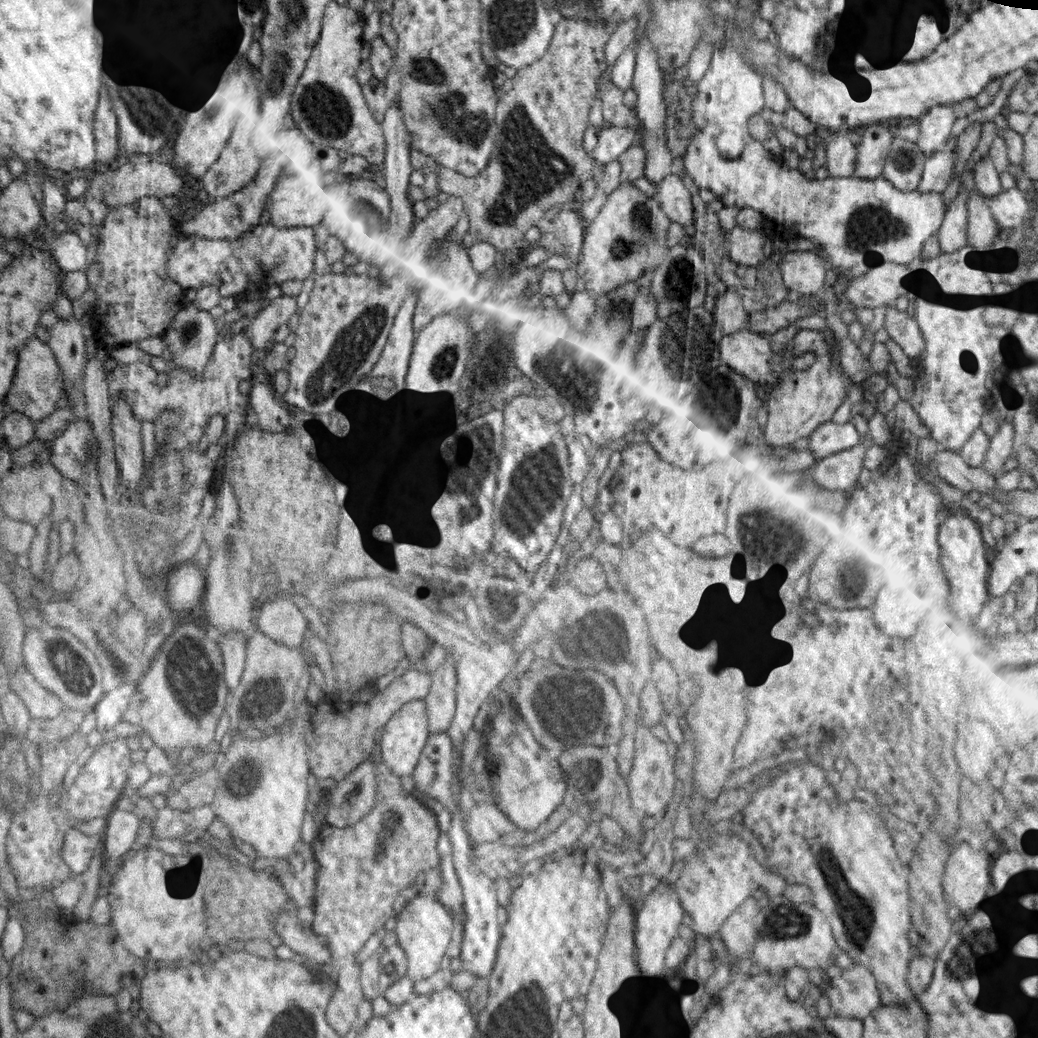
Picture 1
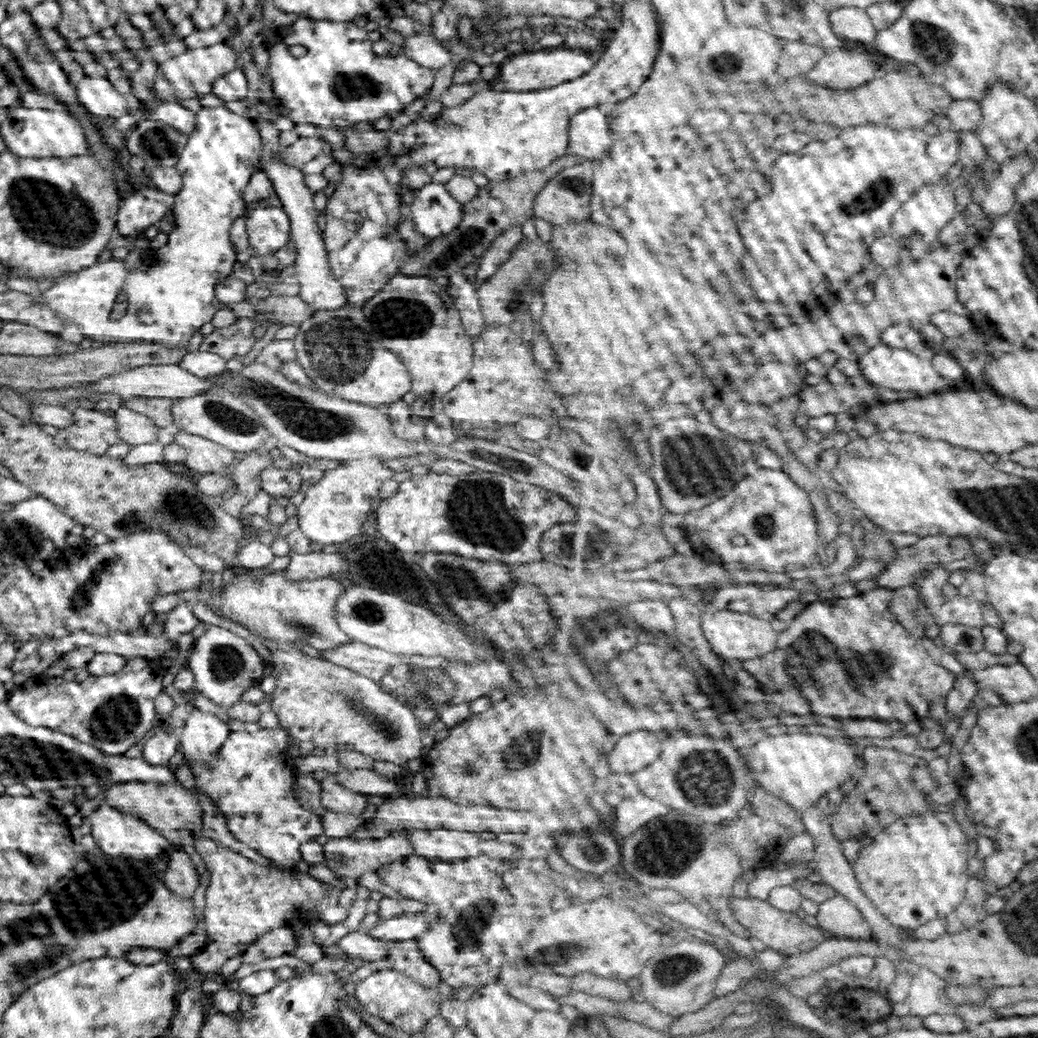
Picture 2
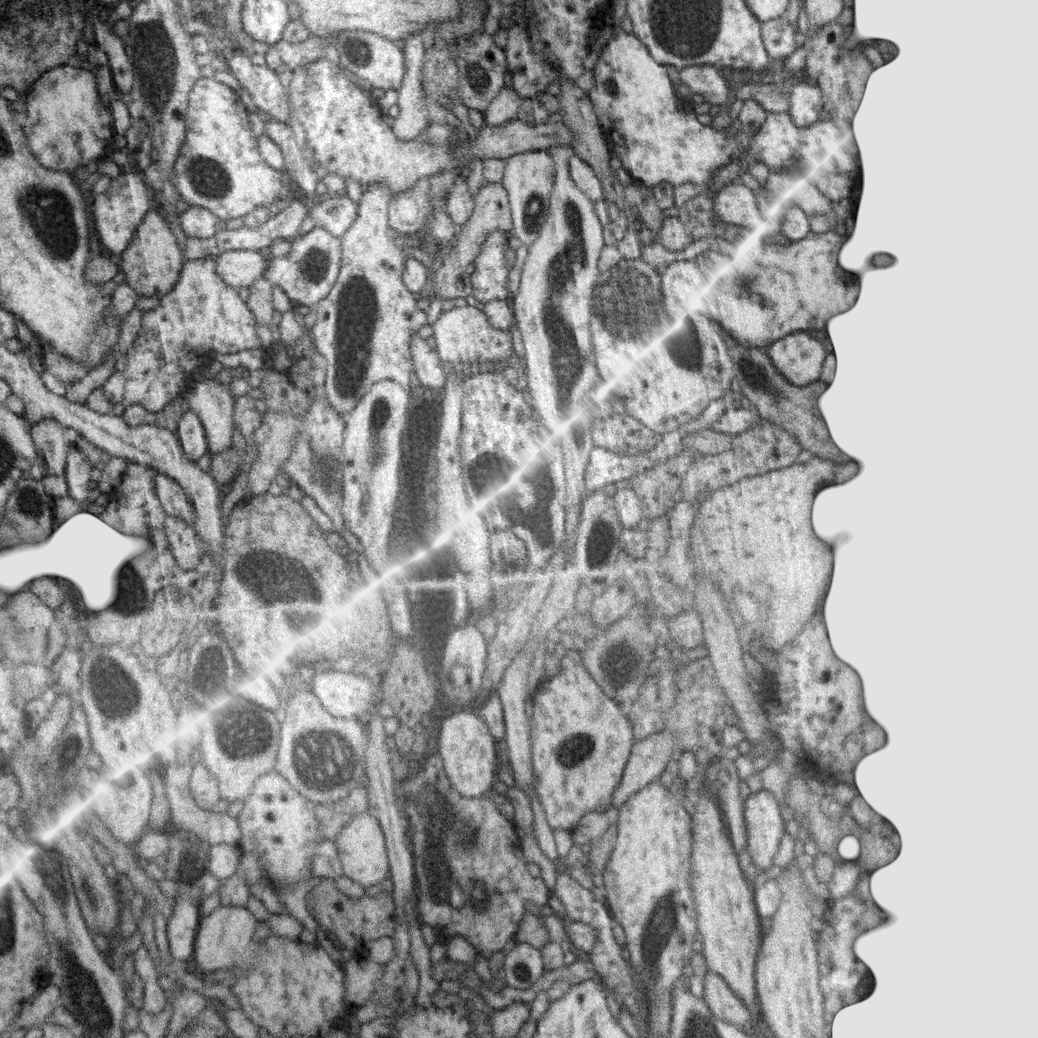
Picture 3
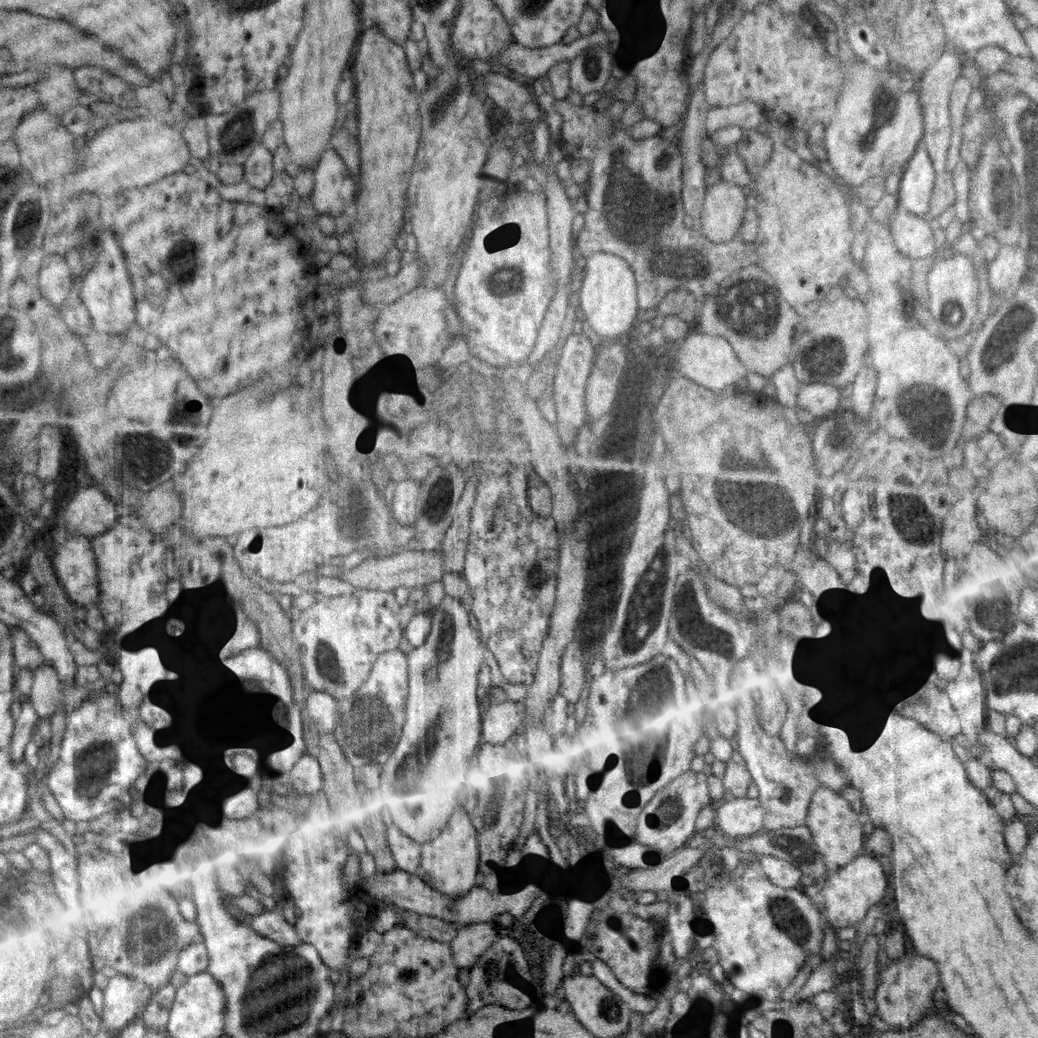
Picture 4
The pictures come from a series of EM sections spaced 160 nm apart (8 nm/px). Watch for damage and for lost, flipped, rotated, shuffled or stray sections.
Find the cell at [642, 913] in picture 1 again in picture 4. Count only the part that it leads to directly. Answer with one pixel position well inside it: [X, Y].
[333, 189]

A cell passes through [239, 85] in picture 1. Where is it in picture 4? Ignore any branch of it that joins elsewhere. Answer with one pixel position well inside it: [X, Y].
[838, 836]

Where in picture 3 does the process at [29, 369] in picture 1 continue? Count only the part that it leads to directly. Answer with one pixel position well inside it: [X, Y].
[25, 534]

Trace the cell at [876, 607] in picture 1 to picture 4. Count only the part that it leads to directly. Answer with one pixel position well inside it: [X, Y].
[90, 514]

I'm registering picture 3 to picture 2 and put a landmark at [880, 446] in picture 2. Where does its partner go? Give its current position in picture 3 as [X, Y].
[685, 845]

